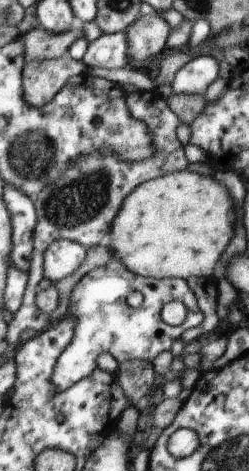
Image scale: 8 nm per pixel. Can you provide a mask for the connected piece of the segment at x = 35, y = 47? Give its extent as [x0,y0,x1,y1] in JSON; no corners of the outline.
[20,24,84,61]

